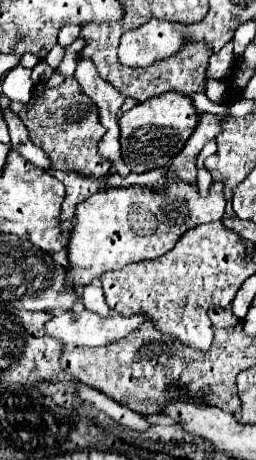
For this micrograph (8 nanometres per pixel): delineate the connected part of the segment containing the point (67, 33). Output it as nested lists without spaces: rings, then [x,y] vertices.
[[[67,25],[59,31],[59,45],[61,47],[67,47],[71,45],[75,39],[79,37],[79,25]]]

